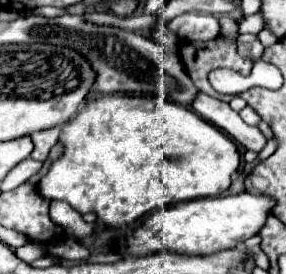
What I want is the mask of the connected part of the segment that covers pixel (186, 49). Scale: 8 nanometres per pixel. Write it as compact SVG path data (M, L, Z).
M223 16L223 18L219 18L219 24L221 24L221 32L219 32L217 38L213 38L213 40L209 40L209 42L185 42L185 44L181 44L181 60L183 60L185 68L187 68L187 74L191 76L191 80L195 82L195 86L197 86L203 94L209 94L209 96L215 96L215 98L219 98L219 100L229 102L231 96L219 94L219 92L215 92L215 90L211 88L211 84L209 84L209 80L207 80L207 74L209 74L211 70L215 70L215 68L223 68L223 66L225 66L225 68L237 70L237 72L241 72L241 74L247 76L247 74L251 74L253 60L247 58L247 56L239 56L239 52L237 52L237 30L239 30L237 20L233 20L233 18L229 18L229 16Z

